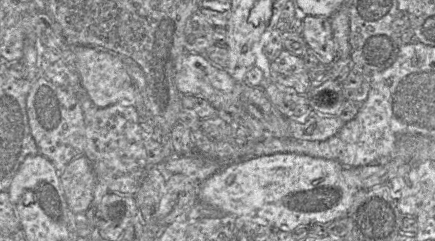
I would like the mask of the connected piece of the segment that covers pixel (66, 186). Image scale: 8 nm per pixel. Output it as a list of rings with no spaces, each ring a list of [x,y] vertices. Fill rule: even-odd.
[[[85,155],[72,159],[60,173],[66,202],[76,215],[84,215],[92,206],[93,190],[97,182],[93,167]]]

